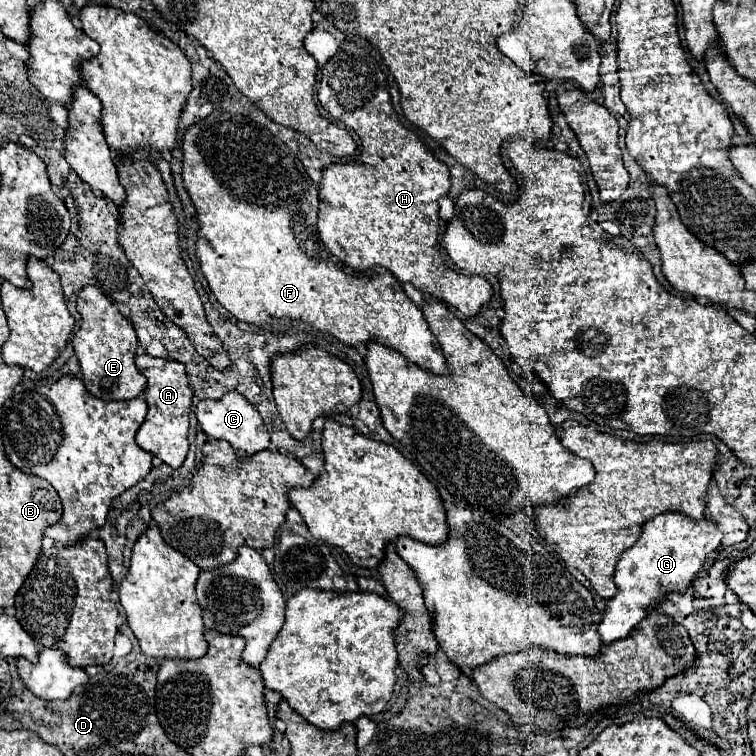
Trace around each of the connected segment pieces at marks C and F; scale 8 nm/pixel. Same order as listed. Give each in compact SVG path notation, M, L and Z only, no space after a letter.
M226 393L218 401L202 401L196 407L196 417L202 427L202 431L208 435L208 439L222 439L228 441L238 457L250 457L258 451L264 451L270 447L270 435L268 429L260 417L260 413L240 395L240 393Z
M212 113L186 129L182 149L184 185L200 219L200 239L196 243L200 267L218 303L240 323L264 329L272 321L304 321L348 347L376 341L396 349L424 371L436 375L450 373L446 357L430 333L422 311L404 295L402 285L386 269L376 269L376 275L366 279L350 275L334 263L318 237L316 183L308 177L302 161L276 135L244 115Z

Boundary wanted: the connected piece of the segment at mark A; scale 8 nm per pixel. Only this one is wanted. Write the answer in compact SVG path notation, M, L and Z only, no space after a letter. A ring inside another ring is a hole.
M138 355L136 367L146 375L148 385L144 391L144 399L148 403L148 415L144 423L140 425L136 433L136 443L152 453L154 457L160 457L166 465L178 469L186 455L188 455L188 417L190 417L190 405L192 405L192 389L188 385L188 375L182 363L172 359L156 359L150 355Z

